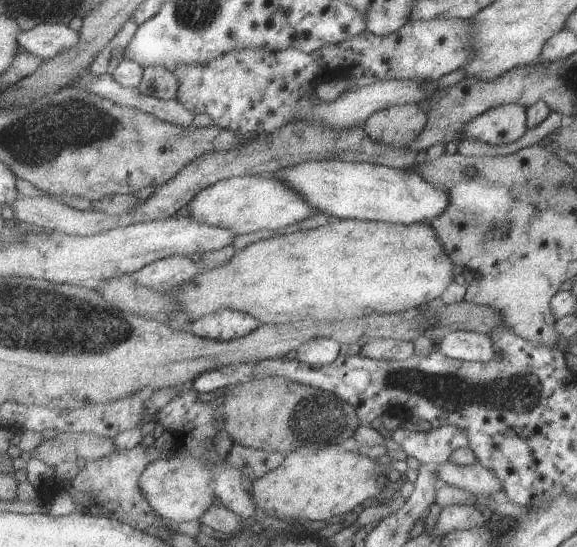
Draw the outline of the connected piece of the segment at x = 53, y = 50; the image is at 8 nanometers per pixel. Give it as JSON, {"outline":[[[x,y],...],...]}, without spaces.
{"outline":[[[40,24],[20,35],[20,49],[42,58],[56,58],[66,50],[80,48],[81,32],[76,32],[68,24]]]}

